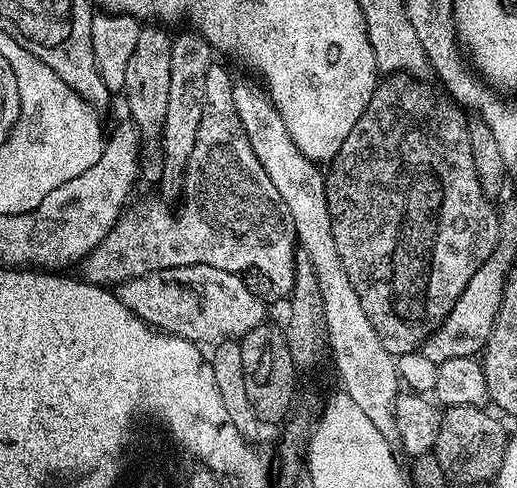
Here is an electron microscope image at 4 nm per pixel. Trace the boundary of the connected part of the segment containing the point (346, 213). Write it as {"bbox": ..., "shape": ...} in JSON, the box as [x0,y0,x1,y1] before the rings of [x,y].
{"bbox":[327,75,500,358],"shape":[[[391,75],[380,80],[375,87],[373,99],[369,99],[369,107],[365,107],[365,115],[357,119],[353,131],[349,131],[349,139],[341,147],[335,160],[330,162],[327,179],[327,202],[333,235],[337,243],[337,251],[341,255],[341,263],[345,267],[345,275],[357,291],[357,299],[361,299],[361,307],[365,307],[365,315],[369,315],[369,323],[373,323],[373,331],[377,331],[377,339],[381,339],[381,347],[398,358],[406,353],[416,352],[425,339],[449,315],[453,303],[465,291],[465,283],[473,279],[479,265],[493,255],[495,244],[499,241],[500,214],[490,205],[488,194],[481,191],[481,183],[477,179],[477,167],[473,167],[473,151],[469,148],[468,114],[442,92],[434,93],[425,82],[411,75]]]}

